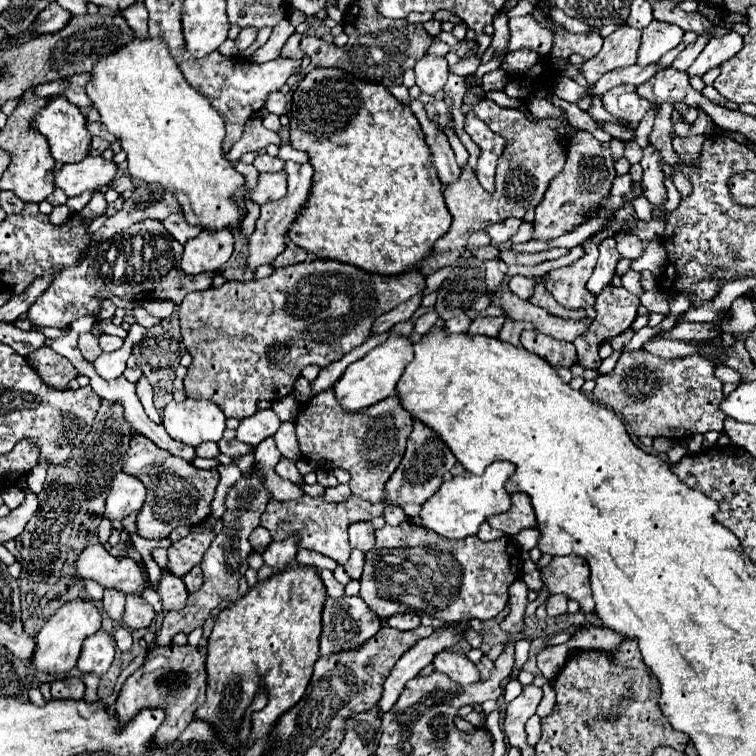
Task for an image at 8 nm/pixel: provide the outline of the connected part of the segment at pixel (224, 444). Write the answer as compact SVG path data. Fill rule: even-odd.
M221 438L221 440L217 442L217 446L219 446L219 450L221 450L223 454L227 454L227 456L231 456L231 458L233 458L233 456L241 456L241 454L245 454L245 452L251 450L247 444L239 442L237 438L233 438L233 440Z

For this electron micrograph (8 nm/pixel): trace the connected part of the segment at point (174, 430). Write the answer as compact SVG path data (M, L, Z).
M169 402L163 410L163 426L173 440L189 446L213 440L217 442L225 430L225 414L213 402Z

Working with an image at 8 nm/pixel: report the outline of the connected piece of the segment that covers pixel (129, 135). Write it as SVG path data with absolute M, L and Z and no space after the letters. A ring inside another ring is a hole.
M139 36L131 38L123 48L101 56L95 62L91 80L83 88L93 100L101 122L121 142L127 154L127 170L133 178L143 182L157 182L173 192L183 206L183 214L189 224L201 224L205 230L221 230L239 222L241 210L229 196L245 184L245 178L223 156L221 142L225 138L225 122L209 104L209 100L205 100L205 96L185 84L185 78L181 76L177 62L171 58L165 40Z

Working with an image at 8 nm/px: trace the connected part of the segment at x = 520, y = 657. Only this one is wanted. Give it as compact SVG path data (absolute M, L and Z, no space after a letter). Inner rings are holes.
M519 638L517 642L515 642L515 650L517 650L517 654L515 654L515 667L510 676L510 680L517 678L519 671L525 664L525 660L527 660L527 652L529 652L529 644L531 644L531 638Z

